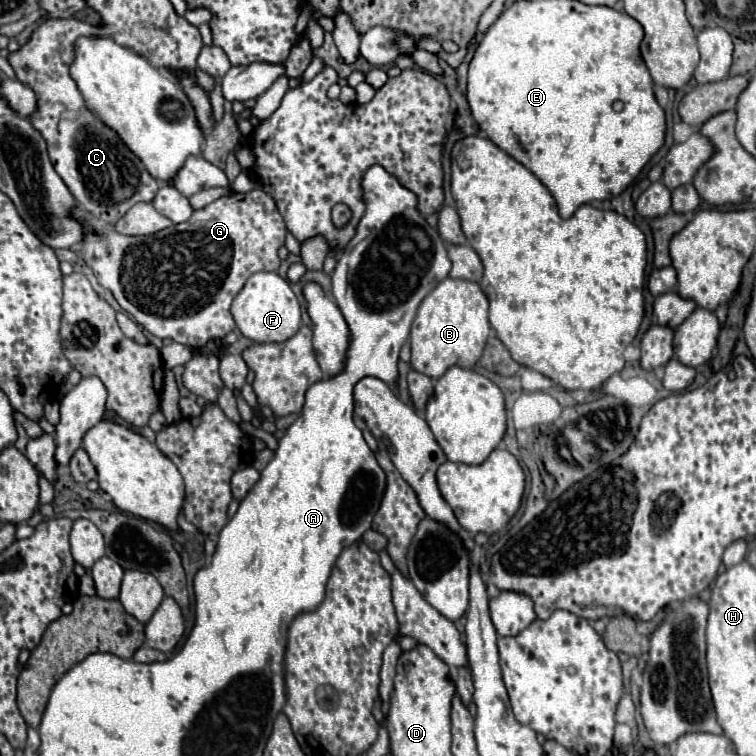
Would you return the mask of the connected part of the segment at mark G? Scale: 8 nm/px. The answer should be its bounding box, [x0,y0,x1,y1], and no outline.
[70,187,286,351]

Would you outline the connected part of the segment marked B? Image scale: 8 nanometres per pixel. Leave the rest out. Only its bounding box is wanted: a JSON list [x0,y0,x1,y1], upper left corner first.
[410,277,490,379]

